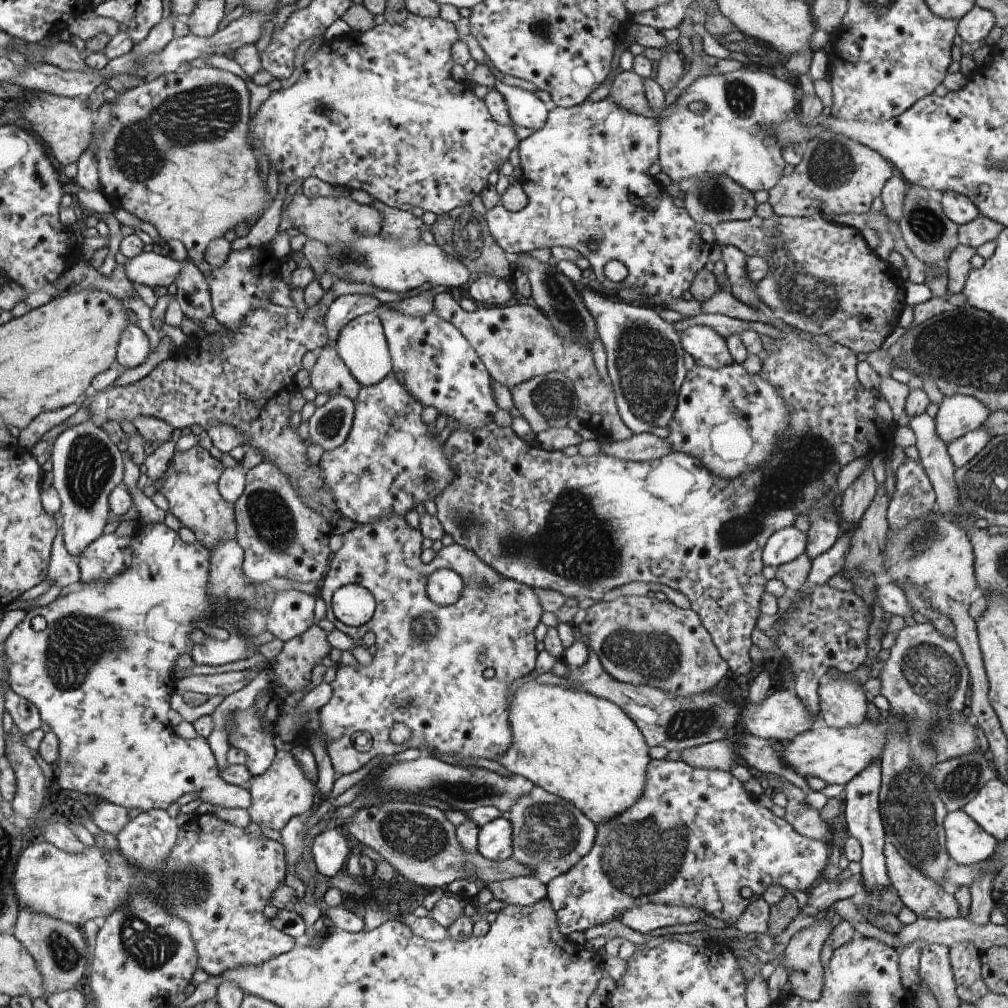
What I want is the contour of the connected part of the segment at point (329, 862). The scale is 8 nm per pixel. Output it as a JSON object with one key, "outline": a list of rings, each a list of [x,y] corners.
{"outline":[[[321,826],[321,831],[313,838],[312,857],[317,871],[324,876],[332,877],[338,875],[351,855],[347,842],[348,835],[344,829],[339,828],[327,830]]]}

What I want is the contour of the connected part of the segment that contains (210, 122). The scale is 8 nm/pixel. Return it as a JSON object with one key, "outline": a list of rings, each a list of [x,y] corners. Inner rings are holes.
{"outline":[[[193,67],[187,72],[173,72],[160,76],[153,82],[142,82],[142,84],[128,90],[128,92],[118,96],[113,102],[112,120],[109,127],[103,131],[101,140],[97,141],[96,156],[98,159],[99,181],[102,185],[102,192],[112,202],[112,206],[120,207],[135,214],[140,220],[150,222],[159,232],[159,238],[166,241],[176,239],[180,241],[187,250],[190,259],[202,274],[207,277],[214,267],[205,261],[205,250],[207,246],[217,238],[224,237],[226,232],[235,230],[236,226],[250,216],[262,214],[268,208],[268,190],[266,190],[266,178],[260,174],[256,156],[252,152],[248,134],[250,126],[250,112],[248,112],[248,88],[242,78],[232,74],[232,72],[218,70],[216,67],[205,68]]]}

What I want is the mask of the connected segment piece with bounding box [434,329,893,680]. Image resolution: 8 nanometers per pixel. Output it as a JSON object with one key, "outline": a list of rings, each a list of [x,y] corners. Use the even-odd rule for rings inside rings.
{"outline":[[[795,329],[794,332],[782,332],[783,338],[775,340],[775,349],[762,355],[763,367],[759,375],[780,393],[790,412],[793,413],[793,417],[783,435],[776,440],[773,455],[755,471],[737,476],[732,480],[721,479],[704,468],[698,459],[676,451],[651,461],[625,461],[602,452],[589,457],[580,454],[567,456],[563,451],[547,451],[542,447],[533,448],[528,444],[528,441],[520,439],[511,427],[501,427],[492,421],[479,429],[471,429],[470,427],[458,429],[450,433],[449,438],[443,444],[444,454],[450,459],[451,467],[455,470],[455,477],[434,499],[439,523],[444,532],[452,536],[456,544],[471,550],[482,562],[488,564],[502,577],[527,584],[533,589],[552,589],[561,592],[568,600],[578,601],[588,597],[600,601],[610,590],[635,580],[646,582],[646,584],[650,584],[650,582],[666,584],[666,586],[682,592],[690,601],[691,609],[700,617],[702,626],[710,633],[720,656],[729,666],[730,673],[748,680],[756,671],[748,652],[752,646],[750,634],[756,627],[756,620],[761,616],[760,596],[765,591],[767,581],[761,574],[765,564],[760,553],[766,541],[771,534],[774,534],[774,531],[792,526],[797,516],[807,516],[813,504],[822,499],[826,492],[836,490],[837,476],[843,466],[864,456],[866,452],[878,445],[878,440],[881,442],[893,434],[889,424],[874,410],[873,404],[876,400],[874,394],[876,392],[864,388],[862,383],[857,380],[857,353],[844,345],[835,343],[828,336],[814,336],[814,340],[819,343],[812,344],[804,338],[804,335],[800,336],[799,331]]]}

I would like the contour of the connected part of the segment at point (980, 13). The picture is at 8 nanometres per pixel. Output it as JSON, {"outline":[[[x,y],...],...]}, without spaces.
{"outline":[[[974,7],[957,24],[958,41],[980,42],[996,25],[994,13],[982,7]]]}

